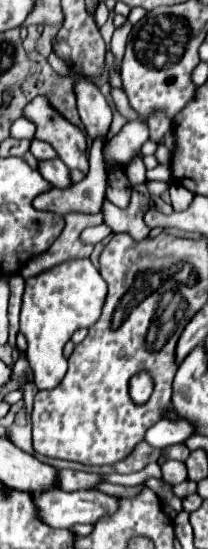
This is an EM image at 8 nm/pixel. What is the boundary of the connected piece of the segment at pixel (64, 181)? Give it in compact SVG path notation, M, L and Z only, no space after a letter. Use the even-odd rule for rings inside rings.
M58 157L56 159L46 159L46 161L38 161L38 171L54 187L60 187L60 189L70 187L68 167L64 167L64 163L60 163Z

